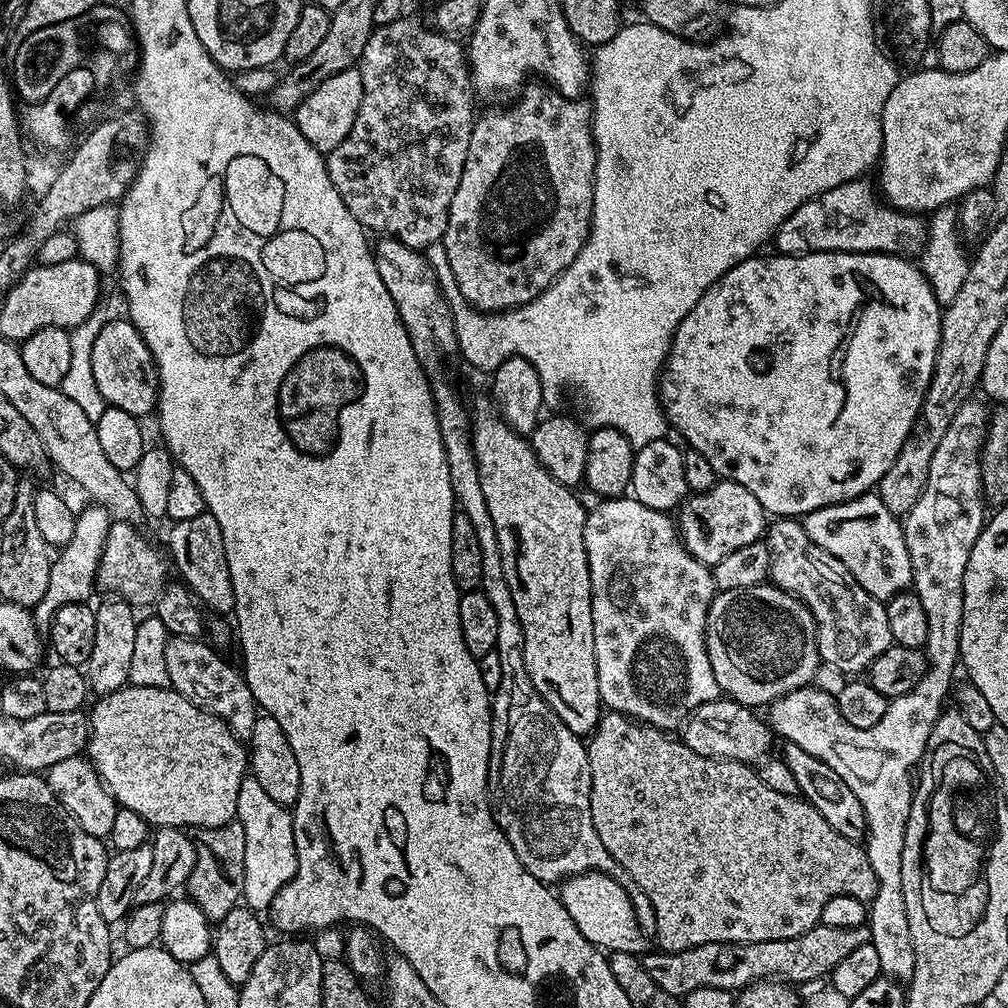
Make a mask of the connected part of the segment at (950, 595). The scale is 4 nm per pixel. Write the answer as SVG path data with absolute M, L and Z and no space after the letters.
M969 398L954 414L954 422L950 422L950 430L938 442L938 450L934 450L934 458L930 458L930 474L926 478L926 486L914 502L909 512L902 517L906 550L910 550L910 566L912 582L916 596L922 602L922 610L926 610L926 642L923 655L928 655L928 669L923 669L916 684L906 694L893 696L888 701L888 709L878 722L878 726L859 728L850 726L836 705L835 696L826 694L818 687L796 688L792 692L779 696L767 705L766 723L781 741L806 750L806 754L814 754L845 784L858 794L858 802L862 802L864 823L866 825L866 851L870 858L870 866L874 866L874 878L880 885L870 901L866 925L872 935L871 943L878 950L880 971L892 980L907 982L914 974L914 946L910 942L910 918L906 918L906 894L902 894L902 846L906 834L906 822L910 818L910 806L914 791L914 769L924 759L928 751L930 730L934 730L934 722L945 711L944 699L949 699L953 691L952 675L961 663L960 635L962 634L962 614L964 613L964 575L966 562L970 562L970 550L974 550L974 542L978 542L978 534L986 523L986 497L980 481L980 454L984 450L984 437L990 423L989 409L984 409L976 401Z

